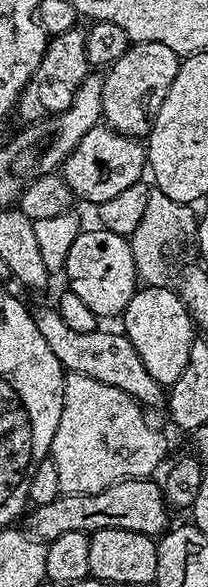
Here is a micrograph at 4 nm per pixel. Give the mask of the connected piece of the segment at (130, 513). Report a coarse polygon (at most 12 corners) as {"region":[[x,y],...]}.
{"region":[[124,478],[93,494],[29,509],[23,529],[45,544],[65,532],[170,526],[161,483]]}

